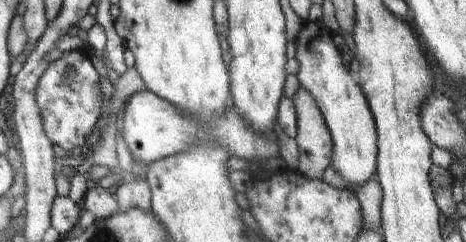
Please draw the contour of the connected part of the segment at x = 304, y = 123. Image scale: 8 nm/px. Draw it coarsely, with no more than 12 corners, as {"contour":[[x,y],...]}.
{"contour":[[303,86],[292,100],[298,172],[321,180],[334,151],[322,109]]}

